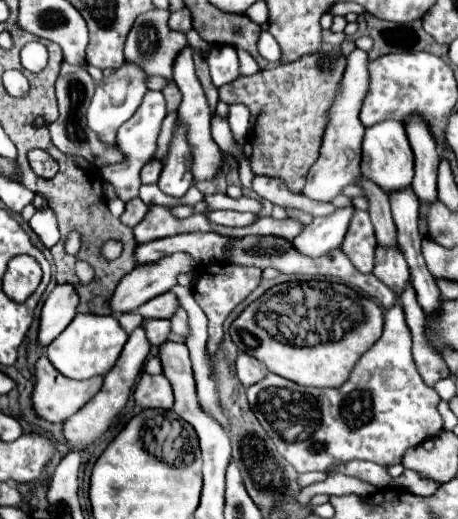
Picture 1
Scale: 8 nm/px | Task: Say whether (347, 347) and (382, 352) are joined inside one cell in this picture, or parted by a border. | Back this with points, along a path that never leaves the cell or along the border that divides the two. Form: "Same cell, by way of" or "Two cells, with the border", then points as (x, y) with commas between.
Two cells, with the border (310, 387), (335, 388), (342, 386), (342, 384), (348, 381), (358, 360), (370, 348), (373, 348), (374, 344), (382, 337), (385, 322), (384, 310)

